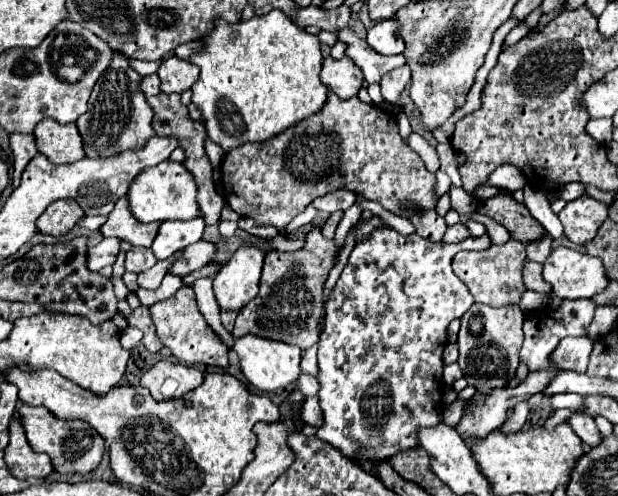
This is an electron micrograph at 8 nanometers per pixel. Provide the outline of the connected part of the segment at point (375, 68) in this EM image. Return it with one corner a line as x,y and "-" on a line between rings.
341,28
337,32
337,40
347,46
345,56
349,56
363,70
365,80
369,84
379,82
385,72
389,72
389,70
399,68
399,66
405,64
405,56
403,54
399,54
399,56
381,56
373,48
369,48
365,40
357,38
351,32
351,28

